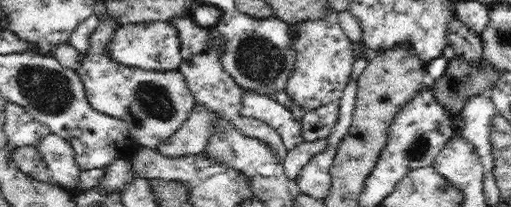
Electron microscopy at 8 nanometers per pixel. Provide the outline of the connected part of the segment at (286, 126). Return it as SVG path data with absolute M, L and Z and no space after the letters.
M251 89L243 91L242 113L271 125L281 135L281 139L287 147L287 152L305 141L302 137L300 123L293 119L293 113L283 104L279 104L265 93L261 95L261 93L251 91Z

